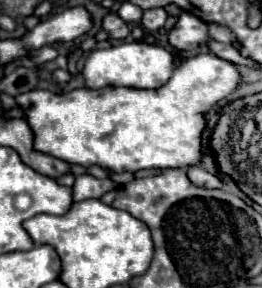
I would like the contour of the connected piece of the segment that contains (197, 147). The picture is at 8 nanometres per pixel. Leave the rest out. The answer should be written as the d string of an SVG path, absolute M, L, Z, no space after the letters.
M196 54L192 58L182 60L182 64L174 68L174 74L170 76L170 80L158 90L134 90L134 88L88 90L88 88L76 88L76 90L72 90L68 94L52 94L48 90L32 90L32 92L20 94L16 98L16 102L26 112L26 120L30 124L32 132L34 132L34 148L40 150L40 152L48 152L48 154L52 154L52 156L56 156L56 158L60 158L60 160L64 160L68 164L80 164L84 168L88 168L92 164L98 164L98 166L114 170L114 172L126 172L126 170L128 172L136 172L140 168L162 168L162 170L166 170L166 168L190 168L190 166L198 166L200 164L200 160L202 160L202 132L204 132L204 128L208 124L210 108L216 102L220 102L222 98L226 98L230 92L234 92L236 86L240 86L240 84L242 84L242 76L238 74L238 70L236 70L236 66L232 62L228 62L228 60L224 60L224 58L216 56L216 54Z

